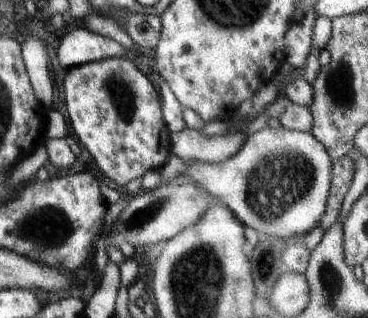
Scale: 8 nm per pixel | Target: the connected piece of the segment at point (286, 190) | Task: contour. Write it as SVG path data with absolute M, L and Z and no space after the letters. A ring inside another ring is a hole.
M266 126L247 136L241 151L223 163L208 164L191 161L187 164L187 161L171 154L158 171L163 183L179 180L180 175L183 179L190 179L193 183L197 183L219 199L219 203L229 207L242 224L255 229L258 234L291 240L292 236L307 234L313 227L317 227L324 215L331 189L333 164L325 147L311 135L310 131L289 131L283 126L278 128Z

